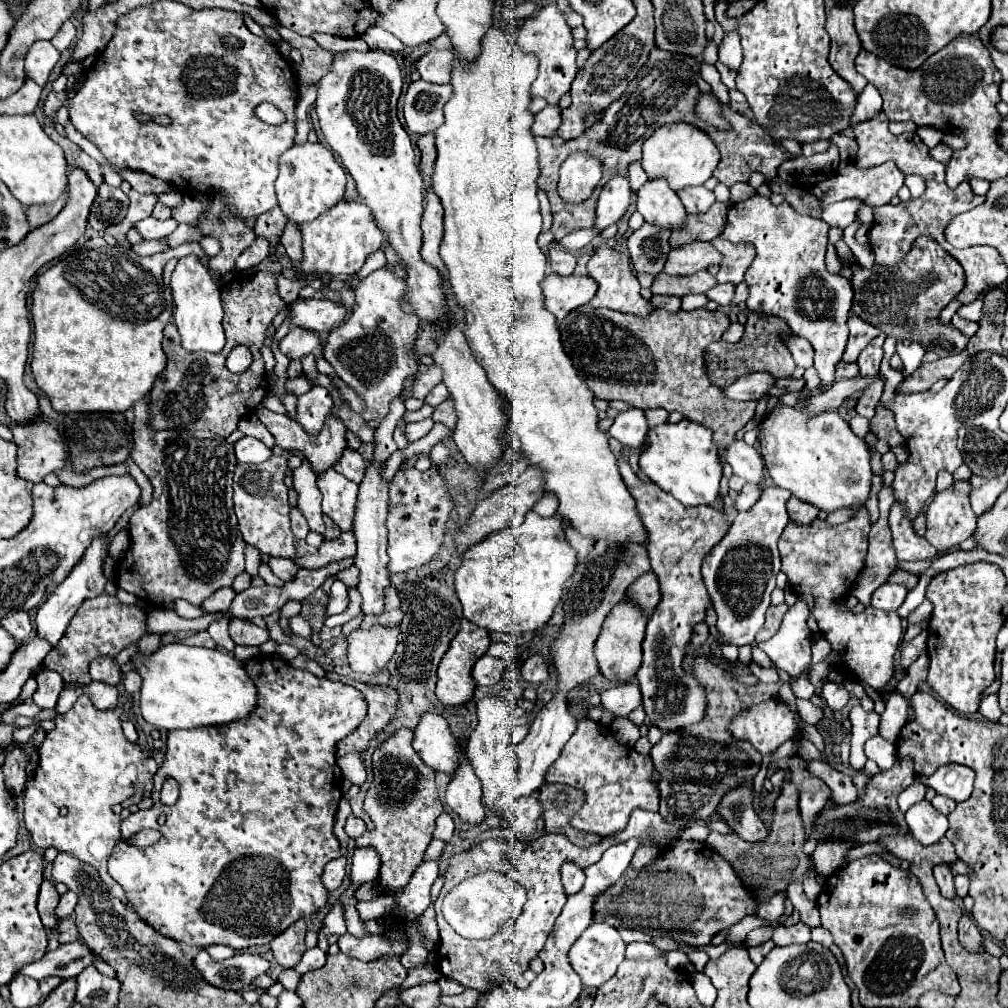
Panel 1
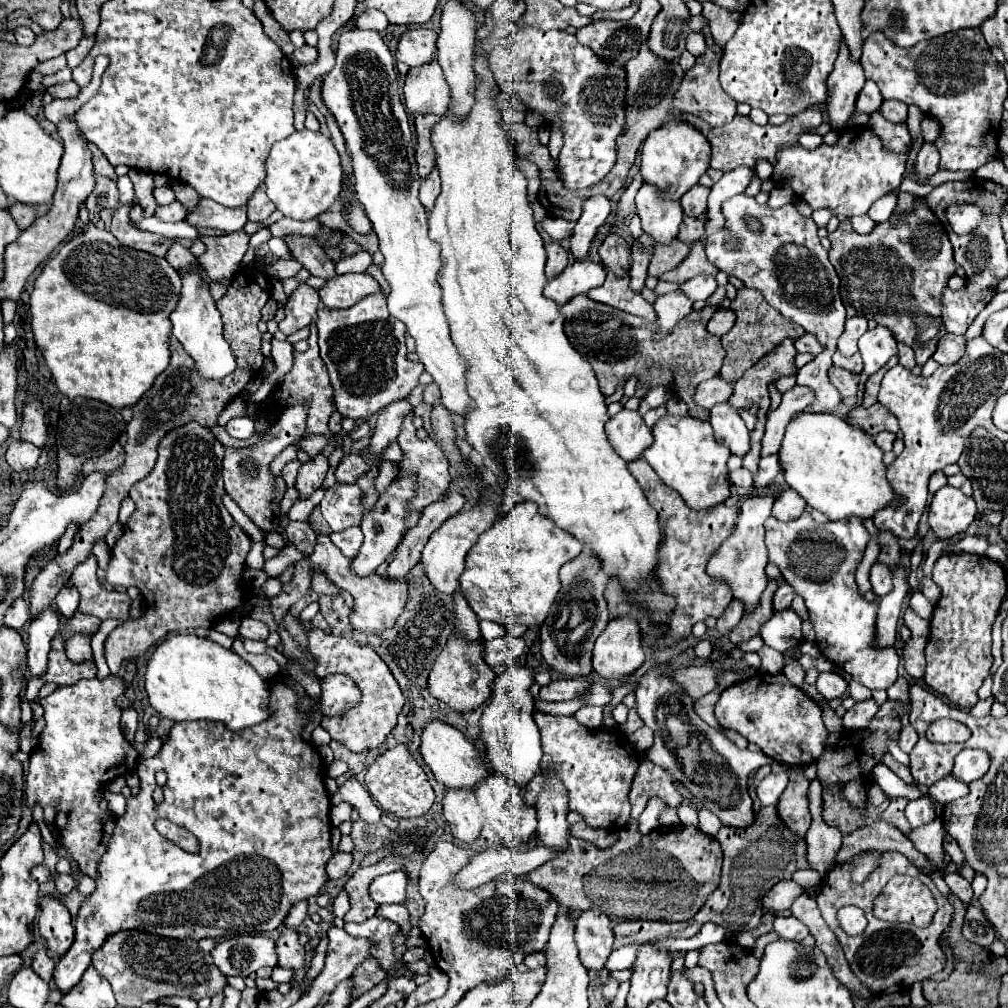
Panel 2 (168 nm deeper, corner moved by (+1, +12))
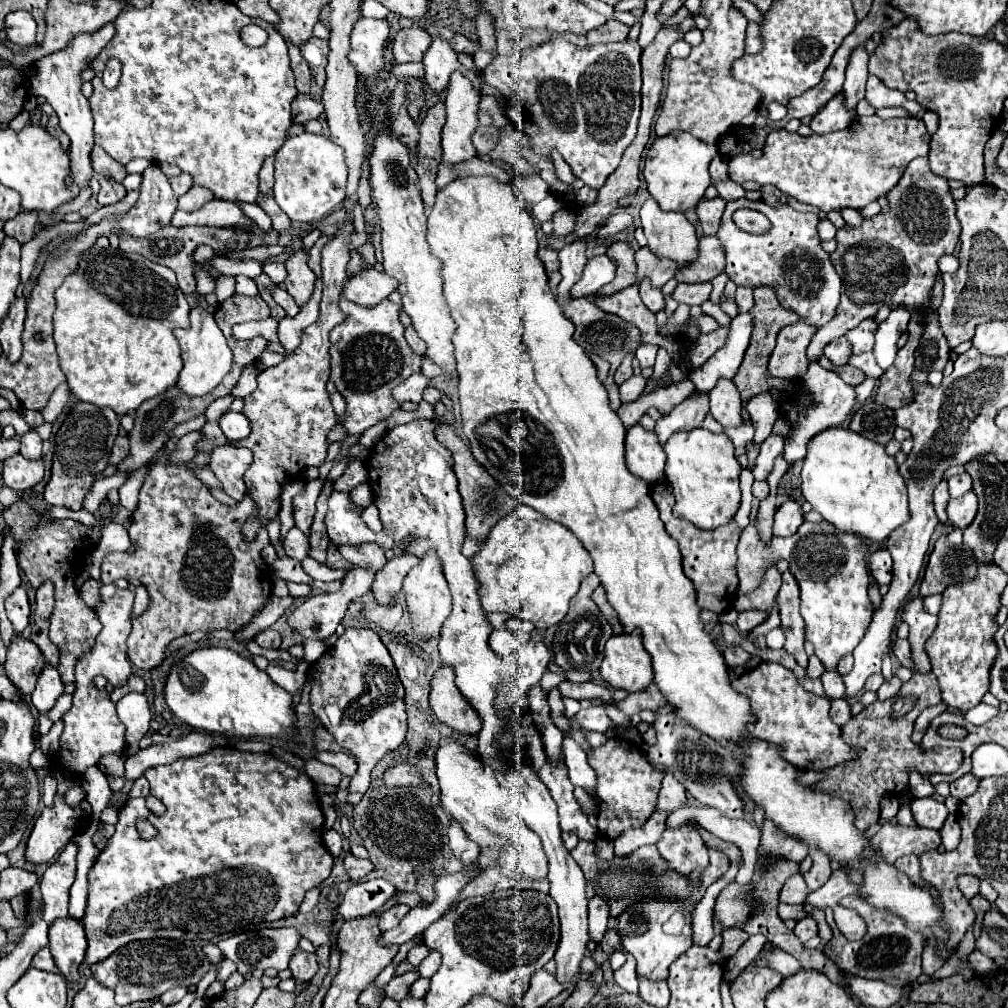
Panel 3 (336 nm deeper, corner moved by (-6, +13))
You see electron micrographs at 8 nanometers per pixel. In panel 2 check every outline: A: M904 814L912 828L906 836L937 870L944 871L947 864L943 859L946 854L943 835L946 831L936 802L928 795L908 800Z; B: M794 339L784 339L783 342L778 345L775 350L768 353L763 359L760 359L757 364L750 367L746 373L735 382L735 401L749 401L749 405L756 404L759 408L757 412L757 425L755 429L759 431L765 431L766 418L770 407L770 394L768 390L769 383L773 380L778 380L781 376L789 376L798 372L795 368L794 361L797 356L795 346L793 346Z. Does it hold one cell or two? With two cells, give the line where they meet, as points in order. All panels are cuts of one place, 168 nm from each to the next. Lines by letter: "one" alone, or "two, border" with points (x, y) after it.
A: two, border (939, 817), (930, 823), (912, 828)
B: one

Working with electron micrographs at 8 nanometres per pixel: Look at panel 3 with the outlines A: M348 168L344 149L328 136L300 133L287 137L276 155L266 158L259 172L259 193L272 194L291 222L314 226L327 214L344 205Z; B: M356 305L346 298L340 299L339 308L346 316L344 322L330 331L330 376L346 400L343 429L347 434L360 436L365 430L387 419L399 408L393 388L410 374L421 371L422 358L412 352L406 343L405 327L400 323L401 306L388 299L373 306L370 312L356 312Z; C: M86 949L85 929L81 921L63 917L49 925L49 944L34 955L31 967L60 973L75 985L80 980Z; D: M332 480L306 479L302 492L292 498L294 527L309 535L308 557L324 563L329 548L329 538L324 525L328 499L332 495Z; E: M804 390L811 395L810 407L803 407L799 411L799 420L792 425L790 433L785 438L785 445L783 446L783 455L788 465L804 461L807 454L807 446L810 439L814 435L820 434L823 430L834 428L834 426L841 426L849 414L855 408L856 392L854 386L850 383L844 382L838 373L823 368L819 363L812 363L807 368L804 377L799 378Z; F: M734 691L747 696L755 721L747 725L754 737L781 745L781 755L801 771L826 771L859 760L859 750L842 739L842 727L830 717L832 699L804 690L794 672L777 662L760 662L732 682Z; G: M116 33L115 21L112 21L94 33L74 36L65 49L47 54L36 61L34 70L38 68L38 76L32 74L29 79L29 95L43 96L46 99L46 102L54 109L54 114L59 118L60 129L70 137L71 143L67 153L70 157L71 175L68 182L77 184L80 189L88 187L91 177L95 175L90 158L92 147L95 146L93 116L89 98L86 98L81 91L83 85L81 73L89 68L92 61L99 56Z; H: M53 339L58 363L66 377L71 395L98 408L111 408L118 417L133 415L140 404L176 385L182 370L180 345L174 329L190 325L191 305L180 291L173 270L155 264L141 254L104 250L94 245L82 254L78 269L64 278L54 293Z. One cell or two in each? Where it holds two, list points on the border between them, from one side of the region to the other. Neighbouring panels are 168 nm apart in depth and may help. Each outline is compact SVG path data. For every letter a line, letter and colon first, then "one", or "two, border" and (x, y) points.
A: two, border (275, 155), (272, 174), (272, 193)
B: one
C: two, border (48, 946), (53, 959), (59, 972)
D: two, border (323, 480), (322, 487), (315, 500), (315, 511), (309, 534)
E: one
F: one
G: one
H: one

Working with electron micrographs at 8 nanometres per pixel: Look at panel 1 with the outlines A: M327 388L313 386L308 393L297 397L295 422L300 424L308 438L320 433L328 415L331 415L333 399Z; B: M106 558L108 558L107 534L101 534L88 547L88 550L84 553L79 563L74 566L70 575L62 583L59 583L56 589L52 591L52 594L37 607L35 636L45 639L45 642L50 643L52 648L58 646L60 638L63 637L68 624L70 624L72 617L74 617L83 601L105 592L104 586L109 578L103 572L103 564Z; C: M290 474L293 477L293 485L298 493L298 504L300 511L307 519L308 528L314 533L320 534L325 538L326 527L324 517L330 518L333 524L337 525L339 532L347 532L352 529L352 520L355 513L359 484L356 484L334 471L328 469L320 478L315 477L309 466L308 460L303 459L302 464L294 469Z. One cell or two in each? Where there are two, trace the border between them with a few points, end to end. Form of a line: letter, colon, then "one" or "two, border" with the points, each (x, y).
A: one
B: one
C: two, border (317, 478), (316, 486), (322, 498), (320, 508), (324, 516)

